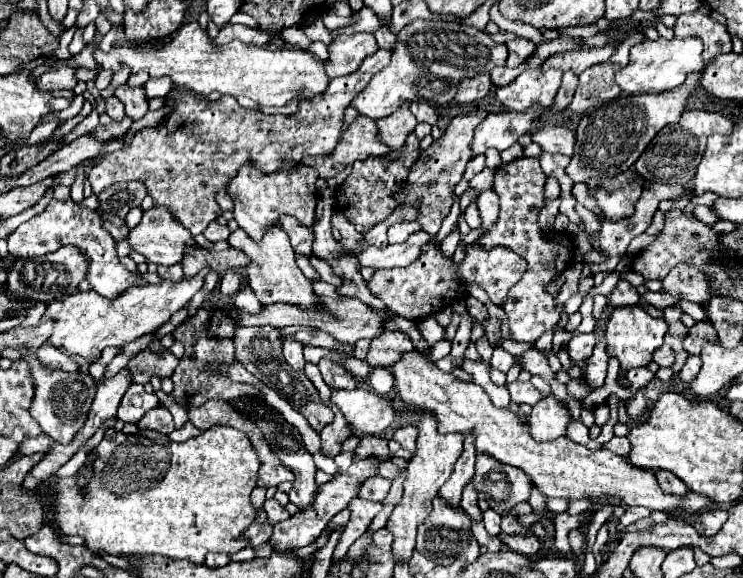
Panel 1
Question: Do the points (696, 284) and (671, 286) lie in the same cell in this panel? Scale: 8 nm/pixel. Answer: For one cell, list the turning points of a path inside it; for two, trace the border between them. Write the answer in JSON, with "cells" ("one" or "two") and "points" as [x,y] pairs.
{"cells":"one","points":[[685,289]]}

